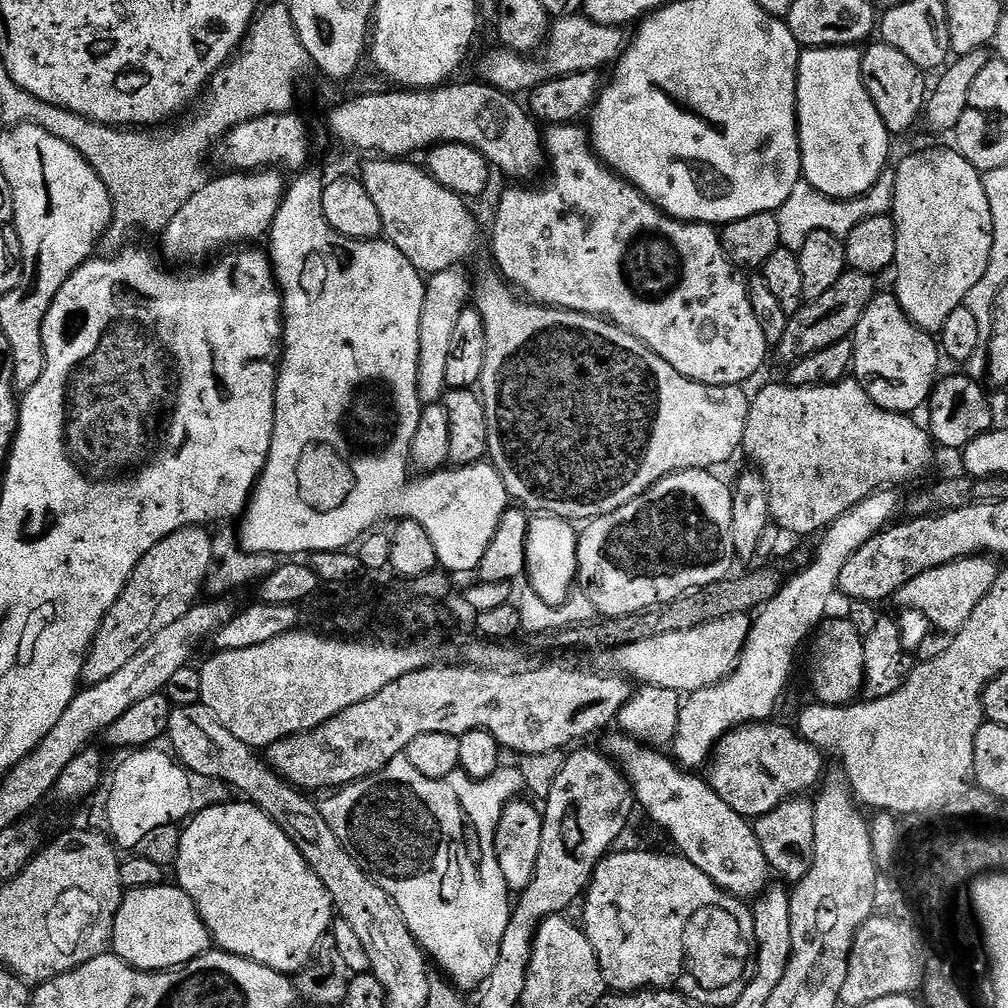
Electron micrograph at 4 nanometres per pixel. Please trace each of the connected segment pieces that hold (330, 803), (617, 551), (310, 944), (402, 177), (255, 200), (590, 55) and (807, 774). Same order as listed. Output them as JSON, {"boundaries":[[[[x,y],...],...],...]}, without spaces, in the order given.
{"boundaries":[[[[402,755],[395,756],[382,770],[378,770],[378,774],[370,774],[358,782],[347,784],[335,794],[325,795],[323,797],[325,800],[321,799],[318,807],[322,818],[326,818],[330,830],[334,830],[338,834],[338,838],[347,844],[352,857],[364,867],[365,872],[372,877],[372,881],[382,890],[386,890],[388,897],[395,902],[396,909],[403,914],[404,921],[408,923],[408,929],[412,931],[412,937],[419,942],[424,952],[431,959],[433,956],[437,966],[442,971],[449,972],[453,976],[451,979],[457,985],[476,984],[475,986],[480,986],[494,970],[494,962],[498,962],[498,954],[502,946],[502,934],[506,934],[506,926],[510,922],[514,907],[506,886],[506,878],[502,878],[502,866],[498,866],[498,854],[496,853],[498,822],[502,818],[504,807],[511,800],[517,799],[524,791],[523,774],[516,766],[512,766],[512,768],[502,766],[493,776],[485,780],[475,780],[459,770],[451,772],[446,778],[435,780],[434,778],[426,778],[426,774],[418,774],[418,770],[414,770],[414,766],[410,766],[407,755]]],[[[691,468],[685,472],[675,472],[666,478],[662,478],[654,486],[650,486],[650,490],[646,490],[638,498],[634,498],[630,502],[626,502],[626,506],[622,506],[618,510],[614,510],[605,516],[599,516],[597,520],[587,521],[583,525],[582,531],[579,533],[580,541],[578,542],[578,570],[576,575],[578,577],[578,584],[588,596],[590,602],[593,604],[595,611],[601,617],[607,618],[609,616],[625,616],[626,614],[634,614],[641,612],[647,608],[656,608],[659,604],[666,602],[674,602],[674,598],[682,598],[687,592],[692,592],[696,588],[702,586],[710,586],[719,580],[729,579],[732,568],[732,560],[737,559],[734,544],[730,539],[730,510],[732,509],[732,489],[726,483],[716,477],[708,470],[701,470],[699,468]]],[[[229,802],[210,806],[209,809],[195,813],[183,825],[182,831],[179,833],[180,845],[174,863],[174,870],[176,870],[175,883],[196,904],[197,910],[200,911],[200,917],[204,919],[204,924],[208,928],[209,937],[214,941],[217,949],[235,956],[241,956],[247,960],[253,960],[275,972],[296,974],[301,969],[308,967],[318,940],[330,932],[334,923],[332,899],[326,890],[326,886],[322,886],[322,878],[318,878],[318,874],[314,874],[314,870],[310,870],[310,866],[306,862],[306,858],[302,858],[298,846],[294,846],[294,842],[290,842],[290,838],[286,838],[283,830],[261,808],[256,808],[247,802],[239,803]]],[[[368,158],[364,164],[362,179],[366,186],[366,194],[378,206],[378,214],[382,214],[383,235],[389,244],[392,244],[415,268],[422,274],[441,272],[447,268],[463,265],[467,256],[476,252],[480,244],[480,228],[472,217],[472,212],[467,208],[465,197],[457,192],[451,192],[446,186],[442,186],[432,177],[431,172],[420,168],[408,158]]],[[[232,170],[224,175],[228,176],[209,179],[208,184],[202,186],[202,190],[198,190],[190,202],[186,202],[186,206],[182,206],[182,210],[170,218],[170,226],[166,226],[159,237],[165,261],[173,260],[176,266],[192,266],[207,261],[204,260],[207,256],[215,257],[233,246],[260,242],[256,240],[263,236],[265,239],[271,233],[278,206],[284,197],[286,180],[280,177],[283,175],[276,170]]],[[[583,14],[562,16],[551,21],[548,39],[542,48],[544,60],[532,60],[536,58],[507,50],[492,52],[480,64],[479,79],[509,94],[527,94],[553,76],[604,70],[607,64],[608,67],[615,65],[624,53],[626,36],[624,40],[622,33],[620,28],[602,26]]],[[[776,723],[744,724],[728,732],[716,743],[706,768],[708,785],[718,794],[718,798],[722,798],[730,810],[749,822],[770,814],[770,810],[793,796],[808,794],[826,776],[825,757],[821,749],[805,740],[795,727],[787,728]]]]}

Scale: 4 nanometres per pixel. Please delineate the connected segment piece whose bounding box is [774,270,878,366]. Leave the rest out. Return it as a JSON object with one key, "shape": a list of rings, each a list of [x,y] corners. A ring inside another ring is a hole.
{"shape":[[[845,270],[838,278],[838,282],[834,282],[834,286],[830,286],[830,290],[822,294],[822,298],[805,302],[794,315],[788,317],[786,334],[782,334],[782,342],[775,345],[775,355],[777,352],[781,362],[785,366],[791,366],[807,356],[814,355],[815,352],[845,343],[855,333],[866,306],[870,306],[872,299],[878,295],[876,282],[878,282],[876,276]]]}

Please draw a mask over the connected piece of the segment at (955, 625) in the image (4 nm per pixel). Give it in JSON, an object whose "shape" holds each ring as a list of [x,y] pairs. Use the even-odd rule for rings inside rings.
{"shape":[[[987,555],[970,556],[962,560],[955,560],[946,566],[938,566],[934,570],[926,570],[926,574],[918,574],[902,590],[897,592],[894,600],[904,608],[913,608],[921,612],[940,633],[937,636],[928,636],[920,644],[921,661],[933,660],[943,654],[944,649],[952,643],[952,637],[958,635],[962,626],[974,614],[974,606],[990,594],[990,586],[994,586],[998,575],[998,565],[995,559]]]}

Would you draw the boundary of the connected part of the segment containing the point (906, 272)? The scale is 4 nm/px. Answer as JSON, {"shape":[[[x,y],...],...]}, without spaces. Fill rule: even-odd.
{"shape":[[[955,147],[948,148],[924,148],[921,152],[912,152],[900,165],[894,168],[896,181],[894,182],[894,202],[892,203],[891,217],[896,224],[896,263],[894,265],[894,273],[896,272],[896,288],[894,287],[894,295],[902,306],[902,310],[916,323],[919,328],[933,334],[939,333],[940,328],[946,322],[946,318],[950,318],[950,314],[954,314],[954,310],[958,310],[965,303],[964,300],[969,295],[973,295],[974,290],[980,281],[988,275],[988,263],[990,262],[990,250],[992,249],[992,219],[990,218],[990,198],[986,198],[986,190],[984,189],[984,177],[978,169],[970,166],[970,162],[966,162],[966,158],[962,158],[962,154],[957,152]]]}

